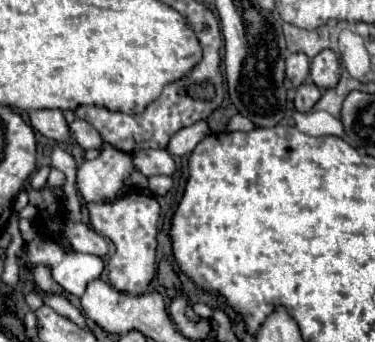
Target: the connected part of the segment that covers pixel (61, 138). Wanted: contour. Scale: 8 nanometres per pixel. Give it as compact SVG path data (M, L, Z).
M32 110L28 112L28 124L46 138L56 142L70 142L68 122L60 110Z

